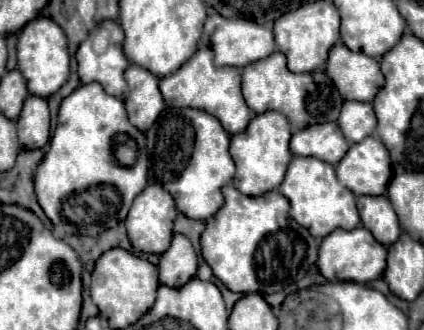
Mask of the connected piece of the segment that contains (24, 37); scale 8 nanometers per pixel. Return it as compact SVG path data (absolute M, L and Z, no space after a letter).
M39 16L25 24L19 32L17 40L17 66L27 80L27 88L35 96L49 98L57 92L69 78L69 50L67 50L67 36L51 18Z

